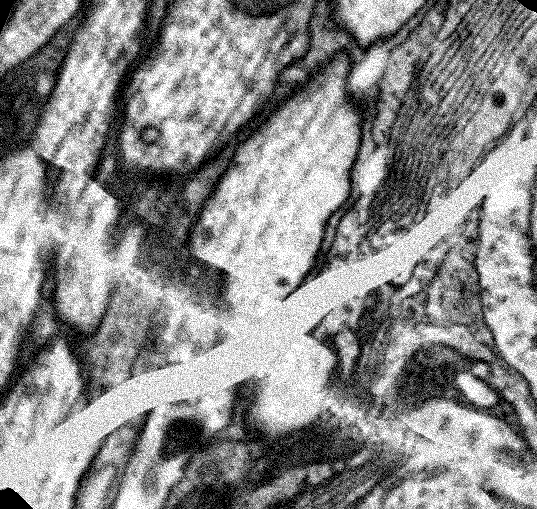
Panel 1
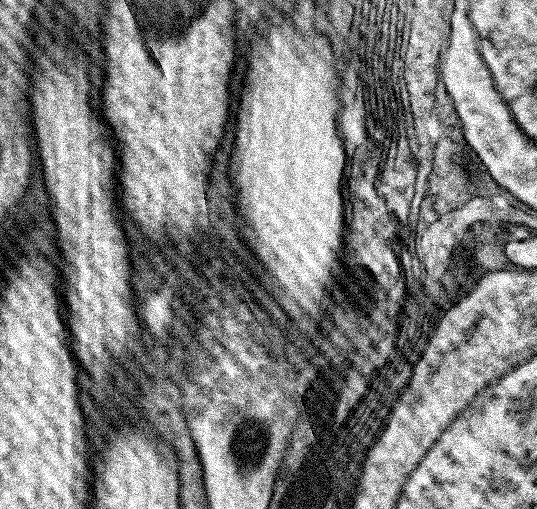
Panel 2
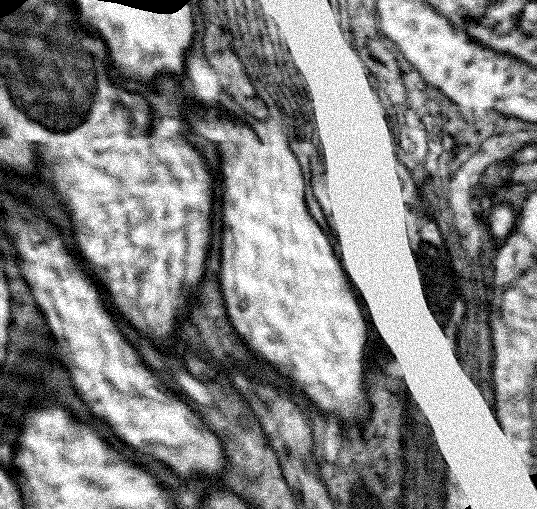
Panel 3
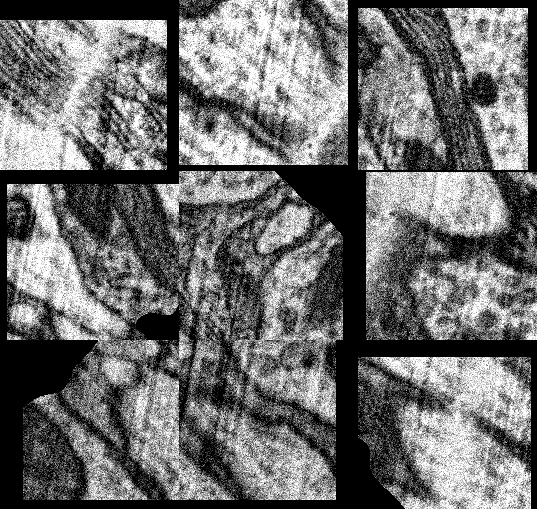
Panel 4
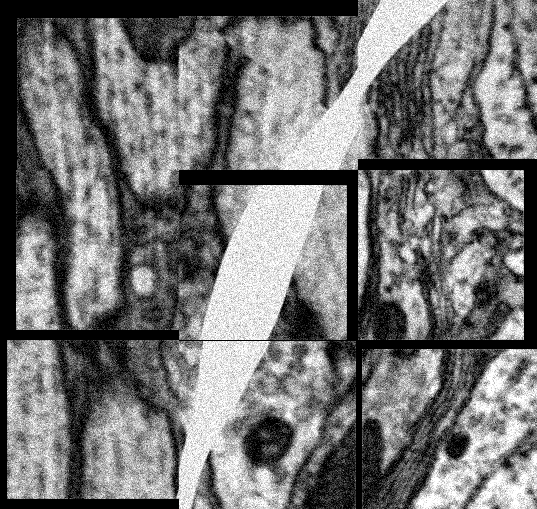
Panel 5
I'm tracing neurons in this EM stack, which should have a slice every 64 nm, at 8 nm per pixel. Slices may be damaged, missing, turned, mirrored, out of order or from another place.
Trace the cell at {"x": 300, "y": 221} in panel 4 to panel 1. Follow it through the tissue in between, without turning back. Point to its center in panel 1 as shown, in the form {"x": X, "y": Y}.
{"x": 480, "y": 393}

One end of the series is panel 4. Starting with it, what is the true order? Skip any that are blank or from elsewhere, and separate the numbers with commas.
4, 5, 2, 1, 3

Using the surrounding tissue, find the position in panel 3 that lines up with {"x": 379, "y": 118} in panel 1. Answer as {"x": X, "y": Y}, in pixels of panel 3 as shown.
{"x": 241, "y": 90}

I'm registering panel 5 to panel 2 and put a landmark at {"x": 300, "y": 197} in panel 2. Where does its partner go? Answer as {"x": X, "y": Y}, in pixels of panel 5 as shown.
{"x": 336, "y": 254}

